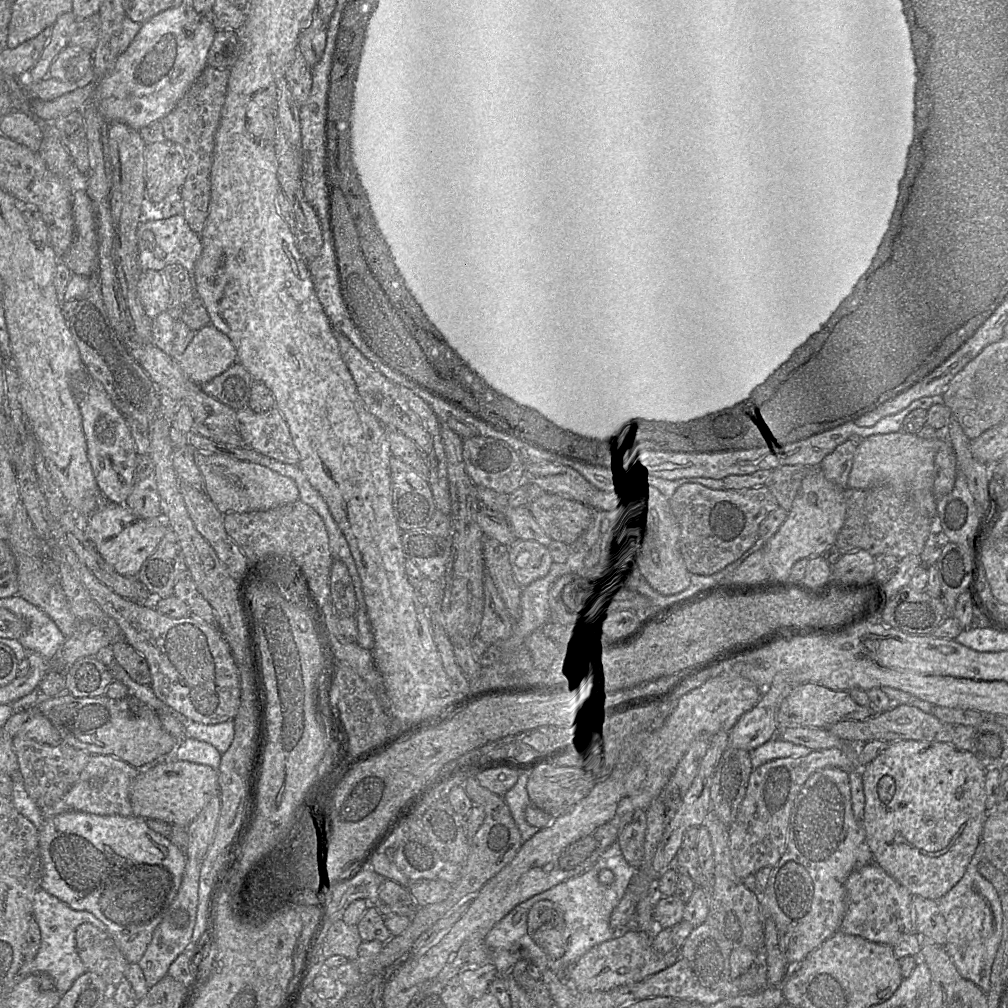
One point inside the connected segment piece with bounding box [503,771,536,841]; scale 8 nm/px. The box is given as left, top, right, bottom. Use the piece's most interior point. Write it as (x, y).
(517, 799)

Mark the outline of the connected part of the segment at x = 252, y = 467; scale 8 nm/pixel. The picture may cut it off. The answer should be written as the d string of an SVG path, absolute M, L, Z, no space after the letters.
M195 450L194 459L203 476L204 492L223 514L266 511L299 499L296 483L267 467L213 452Z

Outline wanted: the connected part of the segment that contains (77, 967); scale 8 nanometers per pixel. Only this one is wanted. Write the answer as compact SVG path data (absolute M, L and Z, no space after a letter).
M41 887L34 896L33 915L40 927L41 945L32 961L25 960L16 975L16 985L30 974L47 973L53 978L55 990L62 997L72 987L74 981L88 971L77 952L77 928L83 923L90 923L99 930L106 931L106 926L92 913L72 909L67 903Z

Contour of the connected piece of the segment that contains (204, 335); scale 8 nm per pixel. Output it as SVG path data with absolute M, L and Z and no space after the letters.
M207 325L195 332L187 349L175 360L187 378L202 385L236 363L237 351L227 335Z

